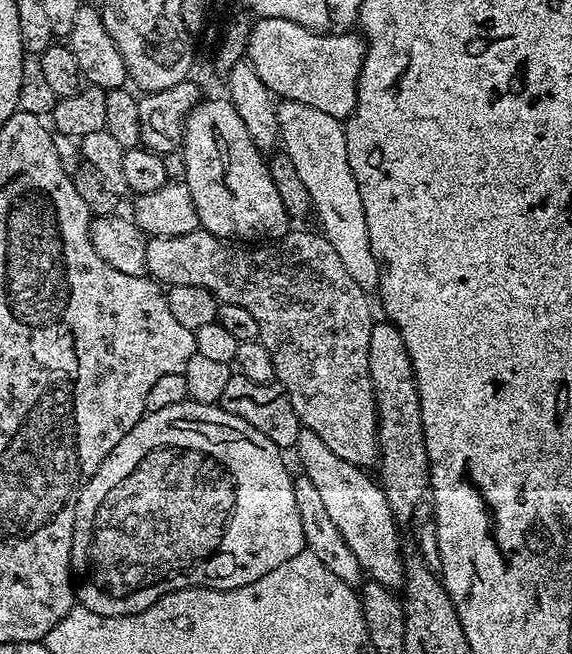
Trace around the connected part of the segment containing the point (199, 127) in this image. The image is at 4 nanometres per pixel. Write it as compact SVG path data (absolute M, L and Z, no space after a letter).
M225 97L203 99L188 112L182 151L186 162L183 183L190 190L190 198L194 198L203 231L229 242L264 242L269 238L279 238L289 231L290 217L268 173L265 157L260 157L263 156L261 149L256 147L246 126L242 126L242 118Z

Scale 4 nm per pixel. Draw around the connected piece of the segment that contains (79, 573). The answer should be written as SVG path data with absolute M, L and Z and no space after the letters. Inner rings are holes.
M183 400L178 406L166 406L166 410L158 410L145 414L110 450L110 454L98 466L94 478L86 482L82 494L78 498L78 506L74 510L74 538L72 539L72 575L74 592L79 603L85 608L94 610L94 614L103 616L129 616L138 614L166 593L183 588L213 588L214 590L234 590L238 586L246 586L250 582L258 582L262 574L270 574L282 562L290 562L294 554L305 551L302 534L302 518L298 514L298 502L294 502L293 473L288 473L284 465L285 453L266 434L254 430L242 418L230 414L225 408L215 404L197 404L194 400Z

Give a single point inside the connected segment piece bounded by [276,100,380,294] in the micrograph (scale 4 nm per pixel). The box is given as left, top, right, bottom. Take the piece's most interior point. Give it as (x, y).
(316, 143)

